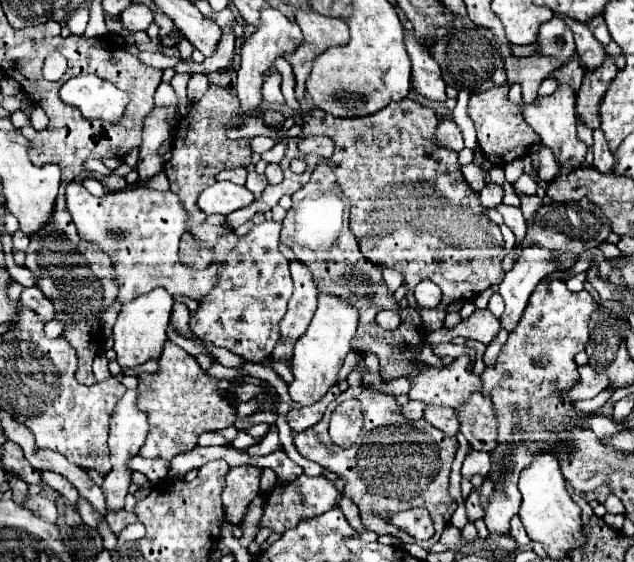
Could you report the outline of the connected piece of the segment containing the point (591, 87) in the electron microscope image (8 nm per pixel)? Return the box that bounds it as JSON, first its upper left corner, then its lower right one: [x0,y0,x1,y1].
[576,54,618,130]

